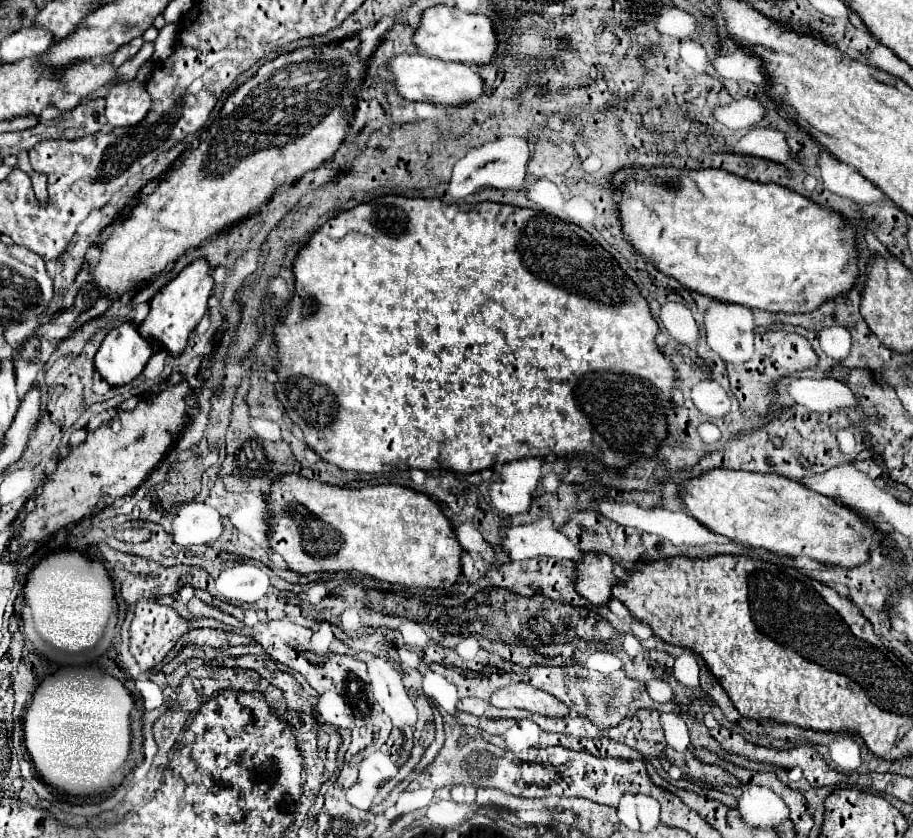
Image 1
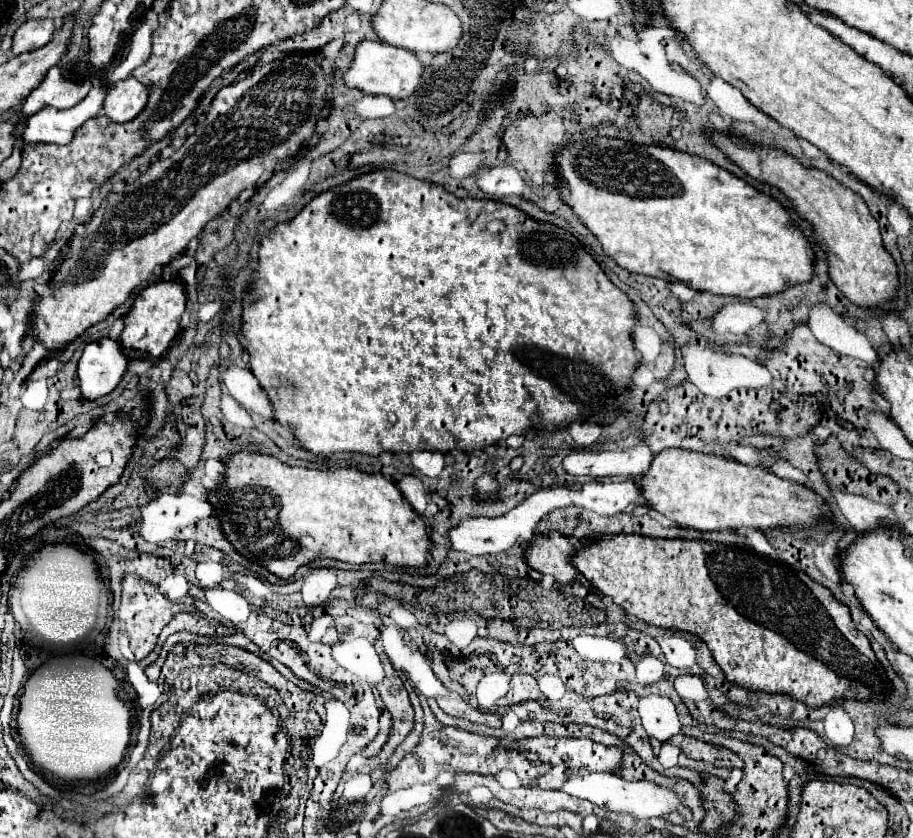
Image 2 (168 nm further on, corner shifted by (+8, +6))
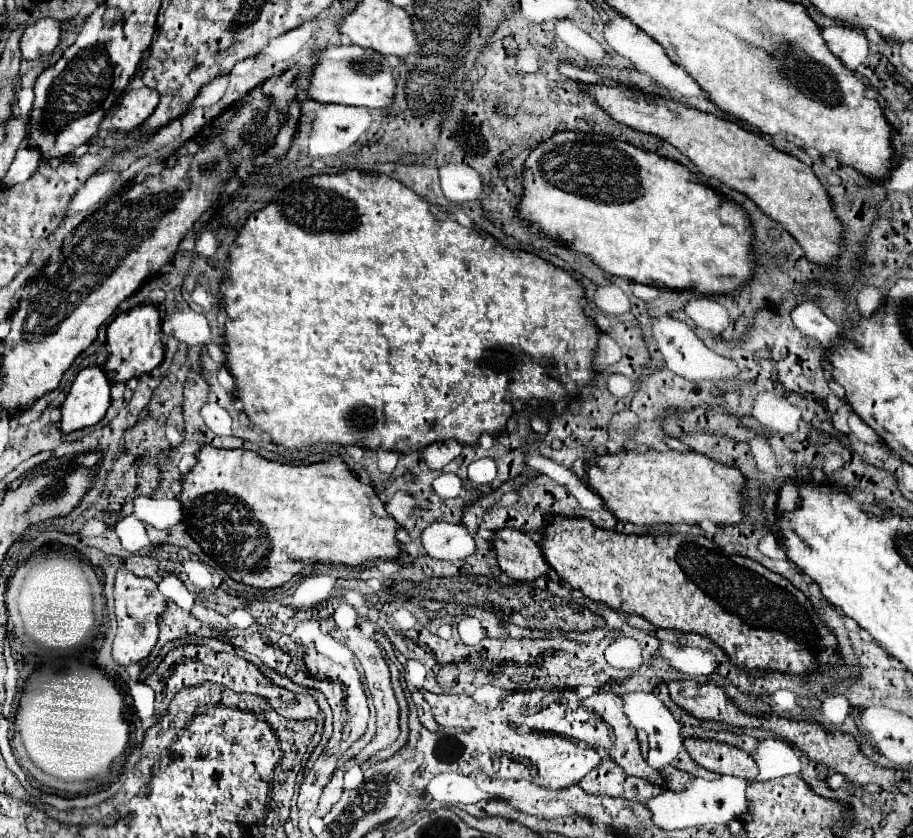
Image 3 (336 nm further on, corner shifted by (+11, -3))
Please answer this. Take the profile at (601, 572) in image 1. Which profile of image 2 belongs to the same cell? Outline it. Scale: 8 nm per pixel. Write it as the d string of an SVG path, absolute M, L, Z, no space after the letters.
M559 533L539 535L531 547L527 549L527 563L529 567L541 571L543 575L555 577L557 583L567 585L577 581L579 571L573 565L575 545L571 545L569 537Z

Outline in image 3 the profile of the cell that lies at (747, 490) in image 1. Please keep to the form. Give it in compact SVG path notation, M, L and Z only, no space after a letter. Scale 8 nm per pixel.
M620 450L616 454L612 452L606 452L606 454L600 454L596 456L594 460L590 460L588 468L586 468L586 480L588 480L588 486L594 488L594 492L604 500L604 506L614 514L618 516L620 520L624 522L632 522L632 524L640 524L640 526L650 526L650 524L698 524L702 520L710 520L714 524L736 524L740 522L744 516L742 516L742 486L744 486L744 478L742 474L736 470L736 468L730 468L730 466L724 466L704 454L698 454L698 452L676 452L676 450L646 450L644 454L636 452L636 450Z

